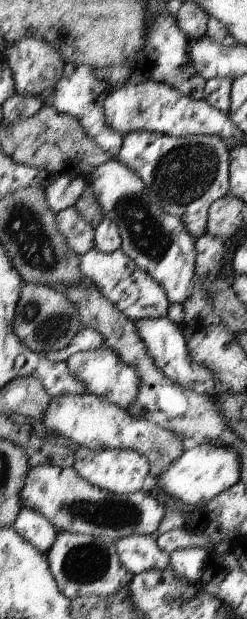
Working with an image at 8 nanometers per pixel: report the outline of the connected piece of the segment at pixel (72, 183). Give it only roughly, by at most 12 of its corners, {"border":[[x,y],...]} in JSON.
{"border":[[77,172],[55,177],[48,189],[51,209],[74,207],[86,179]]}

